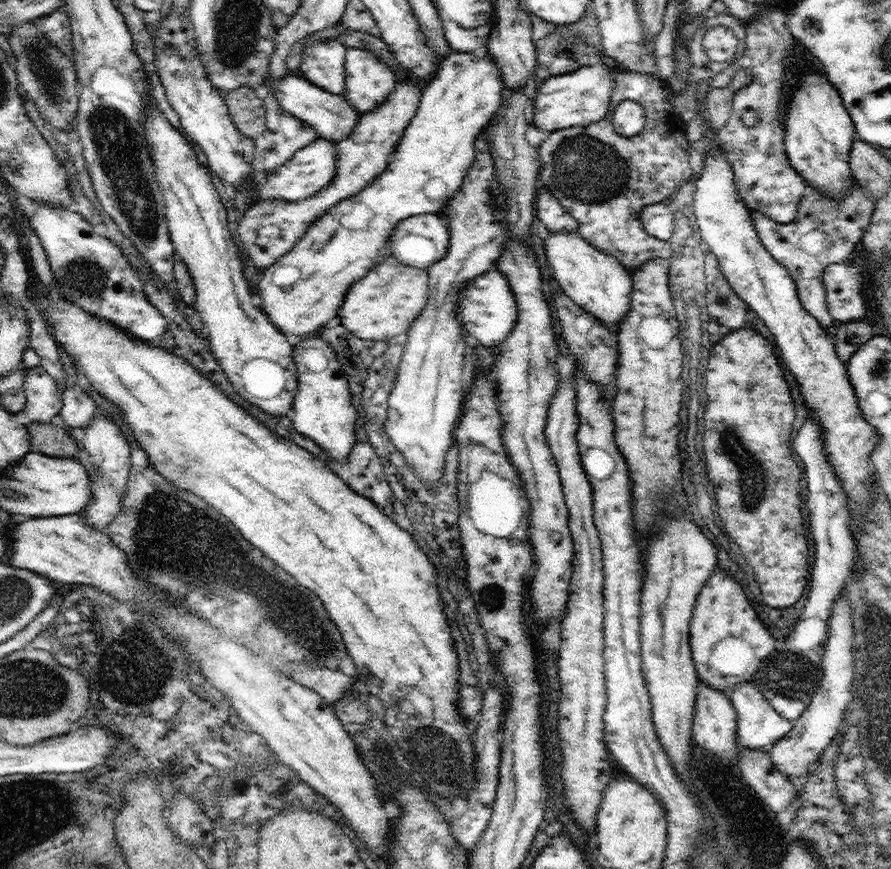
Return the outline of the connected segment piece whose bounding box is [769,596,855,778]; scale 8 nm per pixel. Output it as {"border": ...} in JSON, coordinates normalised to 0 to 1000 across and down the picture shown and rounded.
{"border":[[[942,686],[942,689],[937,690],[937,702],[930,716],[929,739],[921,757],[925,773],[920,789],[898,826],[890,830],[888,841],[863,863],[868,880],[880,893],[898,895],[898,893],[910,891],[908,884],[918,877],[945,833],[951,810],[956,806],[954,789],[956,789],[956,778],[960,774],[956,750],[957,732],[956,704],[952,704],[952,690]]]}

